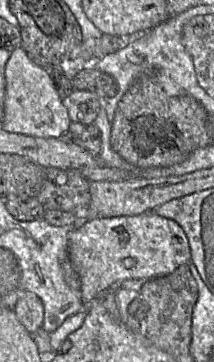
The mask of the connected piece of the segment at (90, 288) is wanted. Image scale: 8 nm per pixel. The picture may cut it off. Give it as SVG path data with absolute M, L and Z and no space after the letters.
M153 211L113 218L94 216L85 222L79 222L79 225L73 227L68 234L67 253L80 277L80 294L85 307L106 291L116 288L121 281L129 279L149 280L167 276L179 266L191 262L190 245L183 229L173 220L163 218Z

